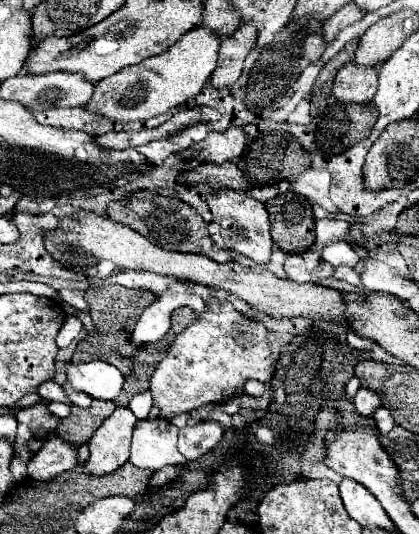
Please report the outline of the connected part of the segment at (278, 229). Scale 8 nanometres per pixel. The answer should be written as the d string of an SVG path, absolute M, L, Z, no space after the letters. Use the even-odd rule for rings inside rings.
M286 192L266 202L272 238L286 254L304 254L314 244L314 214L306 198Z

